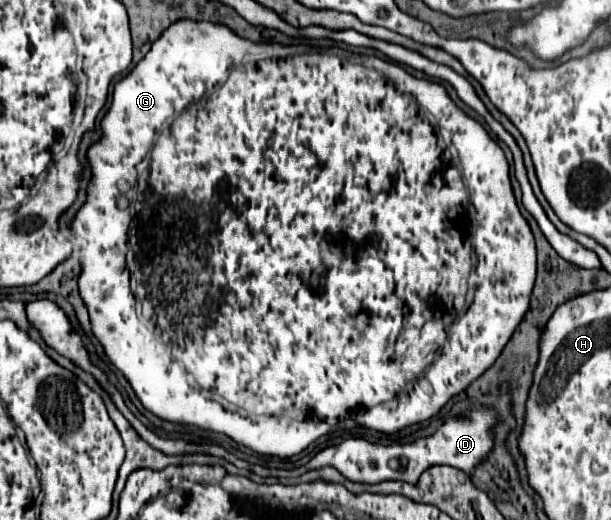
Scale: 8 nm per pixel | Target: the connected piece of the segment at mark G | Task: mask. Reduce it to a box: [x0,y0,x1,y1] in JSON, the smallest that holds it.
[70,18,536,458]

